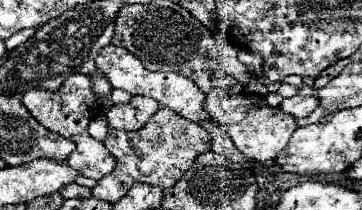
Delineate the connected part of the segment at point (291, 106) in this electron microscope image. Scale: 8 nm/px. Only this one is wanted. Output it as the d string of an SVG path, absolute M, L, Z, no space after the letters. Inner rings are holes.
M290 97L290 99L284 99L280 107L282 111L294 117L308 117L318 107L318 99L316 97Z

